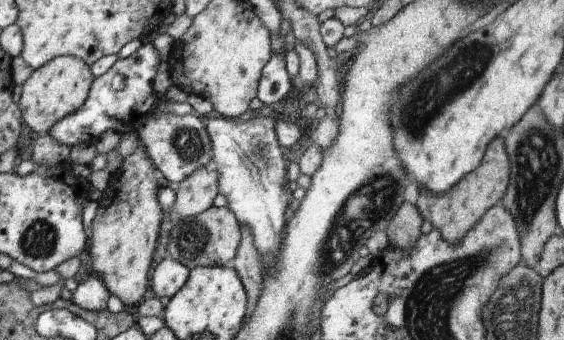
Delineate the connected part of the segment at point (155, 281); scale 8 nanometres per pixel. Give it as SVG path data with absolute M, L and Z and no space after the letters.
M164 257L151 273L151 289L154 295L163 300L170 298L183 287L189 270L178 261Z

